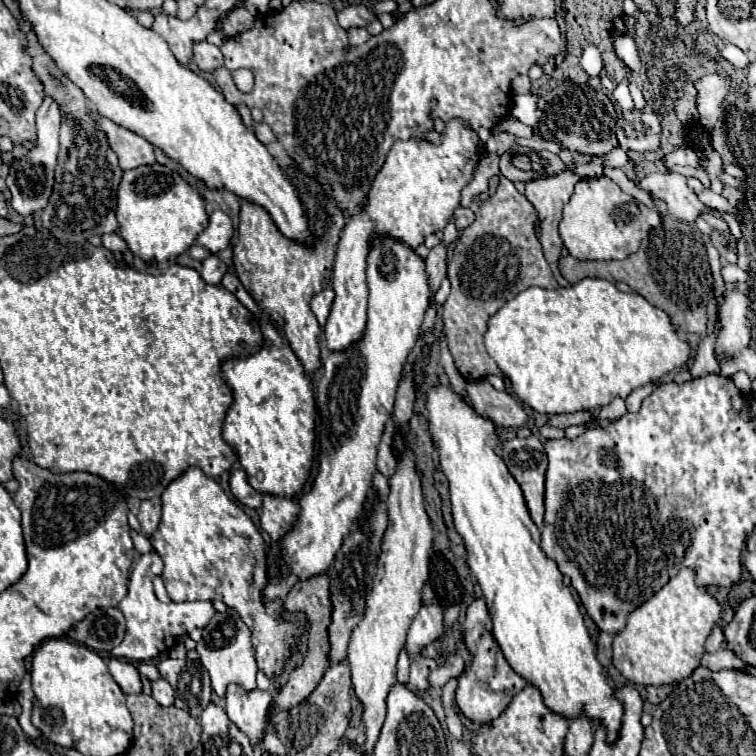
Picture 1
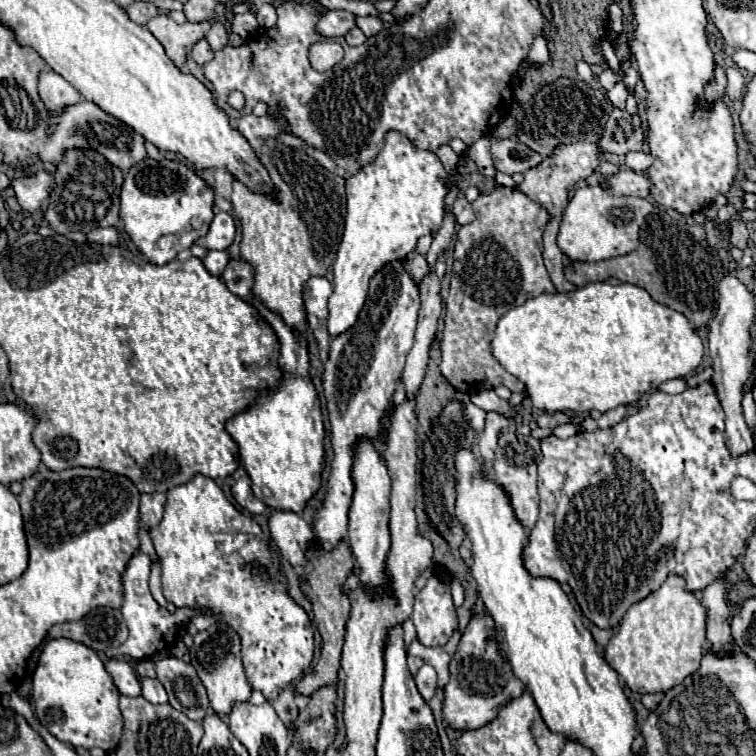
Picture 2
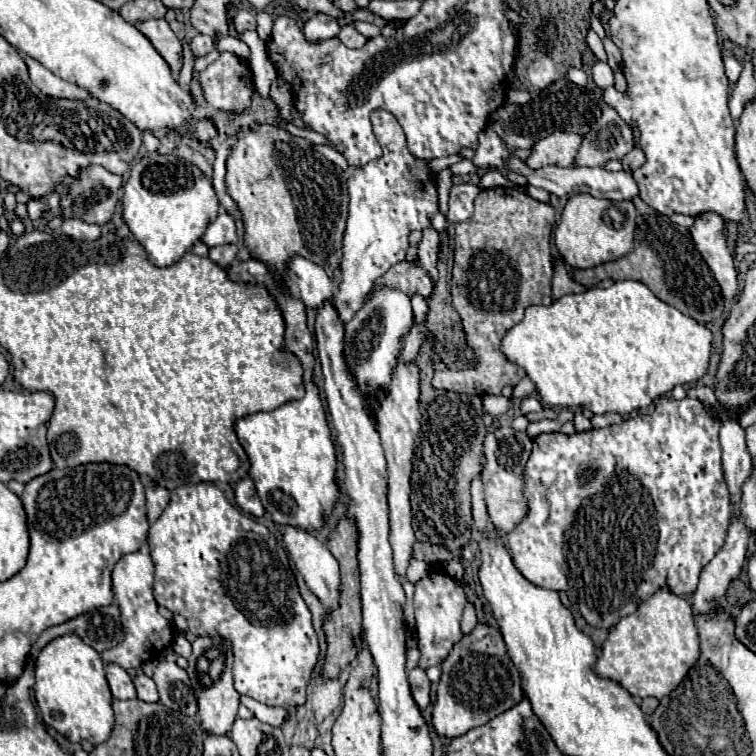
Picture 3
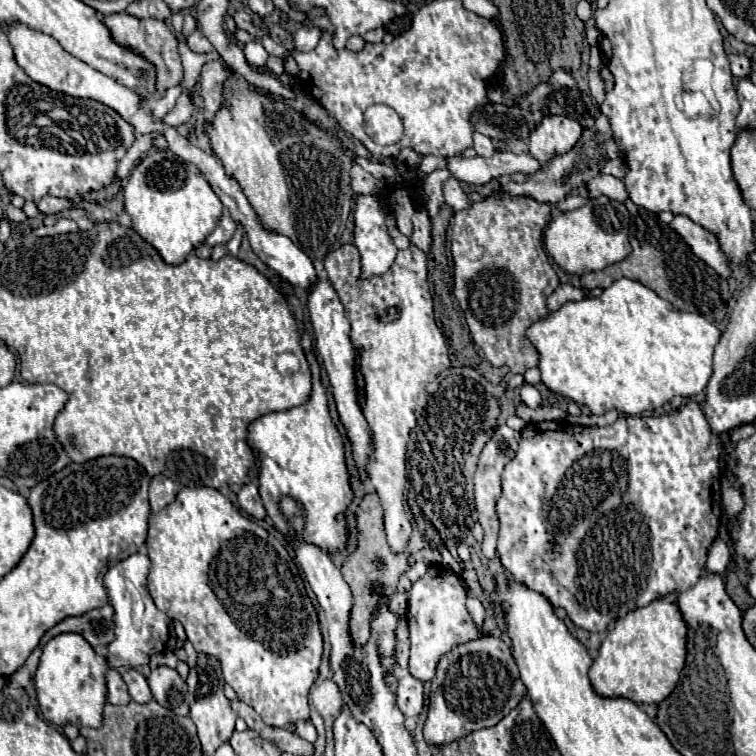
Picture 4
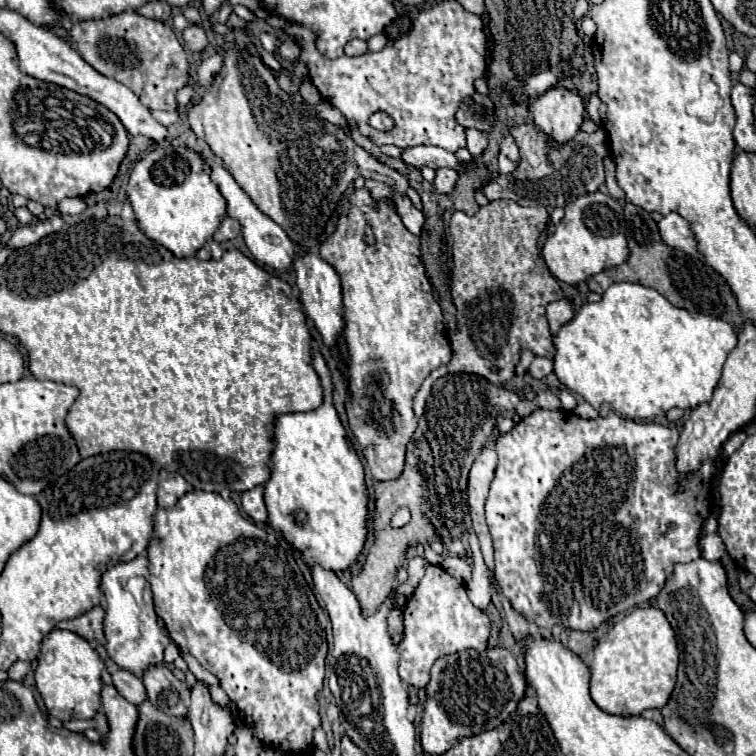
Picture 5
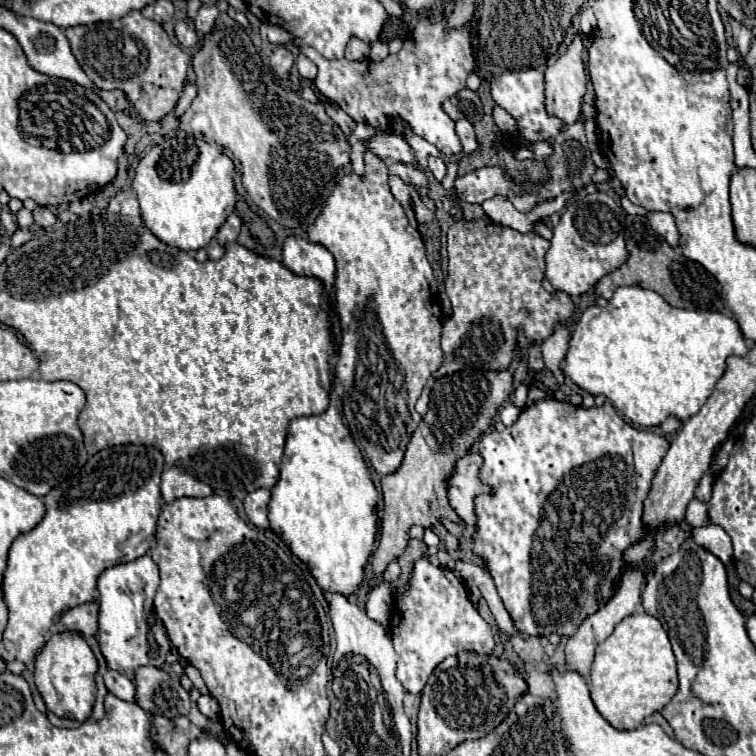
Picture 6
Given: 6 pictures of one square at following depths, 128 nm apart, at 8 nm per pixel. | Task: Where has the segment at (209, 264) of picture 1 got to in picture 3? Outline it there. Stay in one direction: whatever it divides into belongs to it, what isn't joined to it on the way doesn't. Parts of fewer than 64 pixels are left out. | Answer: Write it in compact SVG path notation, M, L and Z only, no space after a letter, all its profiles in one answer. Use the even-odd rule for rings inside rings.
M226 244L226 246L216 246L210 250L208 256L214 264L218 264L220 268L228 268L228 264L232 264L232 260L236 258L236 246Z

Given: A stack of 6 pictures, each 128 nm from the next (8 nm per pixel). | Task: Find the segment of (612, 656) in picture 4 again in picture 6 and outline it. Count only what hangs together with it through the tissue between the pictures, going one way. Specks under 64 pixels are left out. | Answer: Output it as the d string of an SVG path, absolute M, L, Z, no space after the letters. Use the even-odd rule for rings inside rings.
M634 612L596 648L590 670L590 696L598 712L614 728L638 728L642 720L662 710L678 690L676 658L660 620L648 612Z

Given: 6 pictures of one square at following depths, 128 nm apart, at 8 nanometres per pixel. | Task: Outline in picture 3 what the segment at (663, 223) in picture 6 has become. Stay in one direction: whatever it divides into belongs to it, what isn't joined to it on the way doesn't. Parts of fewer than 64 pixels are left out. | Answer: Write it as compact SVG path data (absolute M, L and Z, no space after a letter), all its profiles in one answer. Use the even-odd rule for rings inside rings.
M716 212L700 214L696 224L690 228L692 238L696 240L696 248L700 248L700 254L704 256L716 282L720 284L724 298L736 300L738 278L736 278L732 256L726 248L726 236L722 230L724 230L724 218Z

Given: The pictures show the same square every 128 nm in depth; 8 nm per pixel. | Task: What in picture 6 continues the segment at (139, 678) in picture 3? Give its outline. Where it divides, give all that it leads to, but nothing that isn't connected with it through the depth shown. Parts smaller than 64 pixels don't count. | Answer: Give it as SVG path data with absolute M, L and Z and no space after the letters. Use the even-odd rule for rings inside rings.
M108 670L104 674L104 684L106 684L108 692L118 696L120 700L136 702L136 686L128 676L124 676L124 674L116 672L116 670Z

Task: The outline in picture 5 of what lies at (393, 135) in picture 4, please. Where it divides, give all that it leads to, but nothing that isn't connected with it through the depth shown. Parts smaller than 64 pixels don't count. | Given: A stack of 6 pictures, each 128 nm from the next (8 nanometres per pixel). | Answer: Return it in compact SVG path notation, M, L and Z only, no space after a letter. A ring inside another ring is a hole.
M378 110L378 112L374 112L370 116L370 126L376 128L376 130L380 130L380 132L388 132L388 130L394 128L394 122L392 122L392 118L386 112Z

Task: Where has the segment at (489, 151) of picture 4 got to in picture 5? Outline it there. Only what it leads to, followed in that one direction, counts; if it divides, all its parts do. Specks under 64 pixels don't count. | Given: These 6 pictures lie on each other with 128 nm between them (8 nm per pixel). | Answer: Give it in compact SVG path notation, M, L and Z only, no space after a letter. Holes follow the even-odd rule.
M468 128L466 130L466 138L468 138L468 150L470 150L470 154L474 158L482 156L482 152L488 146L488 136L482 134L482 132L478 132L478 130L474 130L474 128Z

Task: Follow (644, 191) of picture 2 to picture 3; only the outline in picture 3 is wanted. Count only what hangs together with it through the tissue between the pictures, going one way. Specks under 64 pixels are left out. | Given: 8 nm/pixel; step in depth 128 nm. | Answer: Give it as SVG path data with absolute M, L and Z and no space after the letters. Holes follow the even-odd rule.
M512 160L508 164L508 170L516 170L528 178L528 184L538 186L548 190L550 194L564 196L564 194L592 194L594 198L608 198L608 200L632 200L638 196L638 186L632 178L632 172L620 170L620 172L608 172L606 168L588 168L588 166L570 166L570 168L560 168L560 166L548 166L540 170L532 170L526 166L524 160Z

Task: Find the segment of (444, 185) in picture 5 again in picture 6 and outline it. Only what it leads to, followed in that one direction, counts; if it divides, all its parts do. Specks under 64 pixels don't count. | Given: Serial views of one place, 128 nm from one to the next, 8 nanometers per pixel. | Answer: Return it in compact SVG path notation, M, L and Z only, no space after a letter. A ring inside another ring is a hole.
M430 156L430 158L428 158L428 164L430 164L430 172L434 174L434 178L436 178L438 182L442 182L444 176L446 176L446 164L444 164L444 160Z

